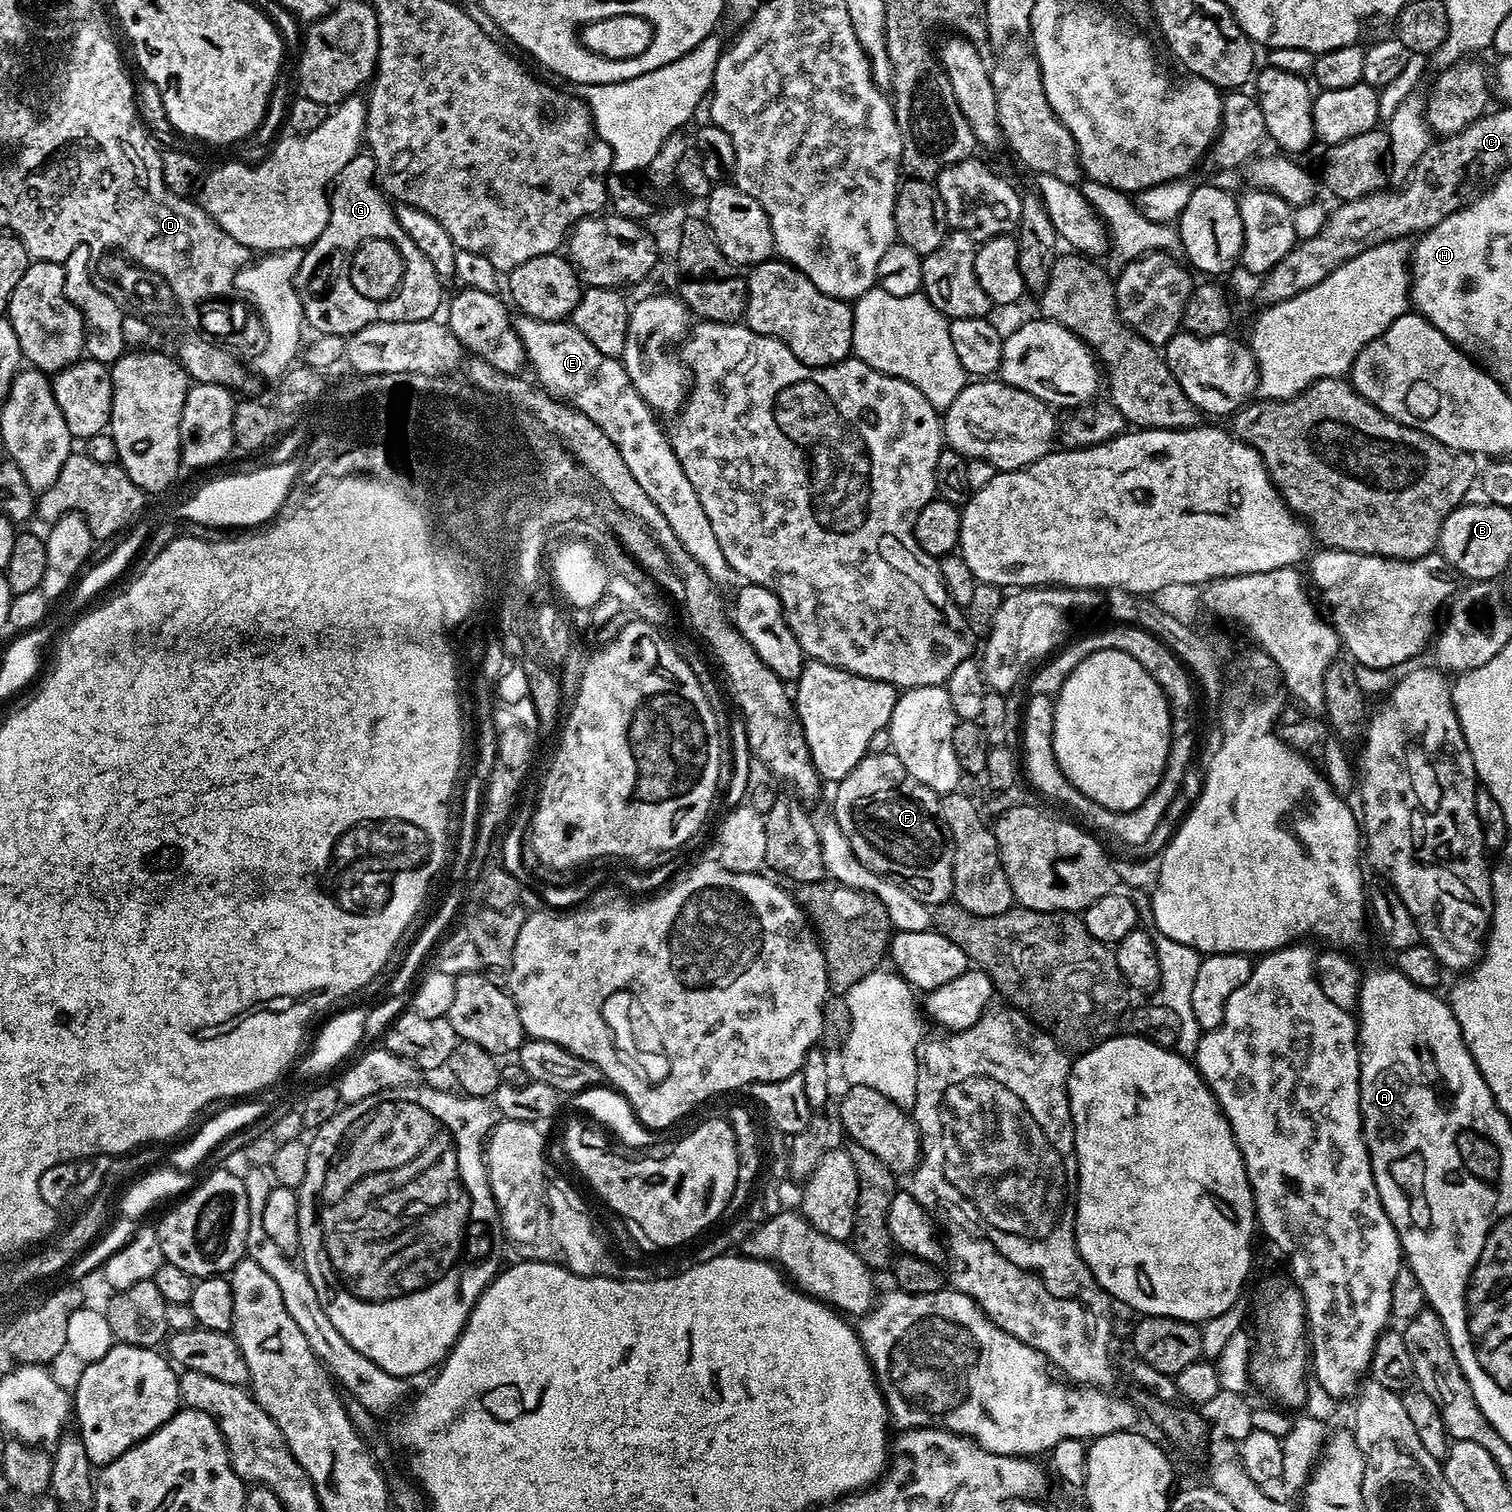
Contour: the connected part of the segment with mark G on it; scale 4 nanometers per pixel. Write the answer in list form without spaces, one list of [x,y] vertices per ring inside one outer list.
[[[358,154],[354,158],[350,158],[350,162],[346,162],[346,166],[342,166],[342,170],[336,175],[330,188],[326,230],[322,230],[322,234],[318,234],[318,238],[308,245],[302,258],[299,273],[304,276],[326,275],[328,277],[334,274],[332,282],[336,282],[336,278],[344,276],[344,260],[346,260],[346,254],[348,254],[348,250],[339,250],[338,247],[350,246],[351,243],[356,243],[356,240],[364,239],[364,236],[391,236],[392,240],[402,246],[401,252],[404,252],[405,259],[409,259],[407,280],[404,281],[403,292],[401,292],[401,296],[397,297],[397,301],[377,306],[368,304],[368,308],[364,308],[364,300],[360,298],[360,294],[354,292],[354,288],[348,288],[348,284],[344,280],[340,282],[340,286],[334,286],[332,294],[326,294],[326,296],[324,294],[314,294],[318,288],[306,287],[306,290],[300,296],[301,308],[304,311],[304,323],[309,329],[310,327],[313,328],[313,333],[321,336],[340,335],[350,337],[358,330],[378,322],[422,322],[423,320],[433,319],[437,315],[435,312],[439,308],[441,311],[442,308],[442,300],[440,304],[442,277],[436,273],[434,266],[430,266],[430,262],[426,262],[426,254],[422,254],[422,250],[418,250],[418,246],[414,246],[414,242],[410,242],[410,238],[406,238],[406,230],[402,230],[402,226],[398,226],[396,208],[393,207],[389,197],[382,191],[374,175],[375,171],[376,163],[372,161],[371,155],[368,154]]]

